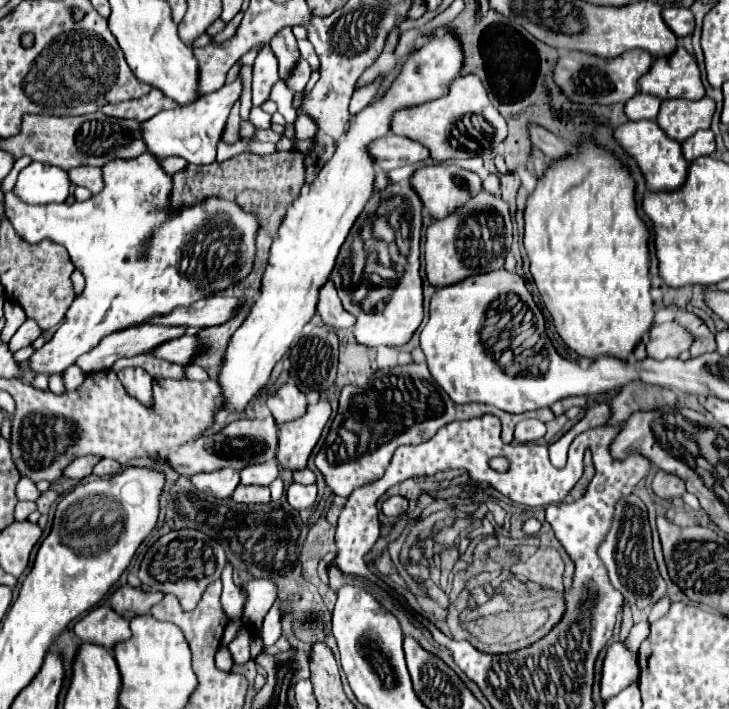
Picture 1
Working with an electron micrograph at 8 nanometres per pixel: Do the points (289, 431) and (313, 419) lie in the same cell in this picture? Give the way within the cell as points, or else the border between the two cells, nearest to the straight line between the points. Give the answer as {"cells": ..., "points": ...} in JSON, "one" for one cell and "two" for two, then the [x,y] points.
{"cells":"one","points":[[301,430]]}

